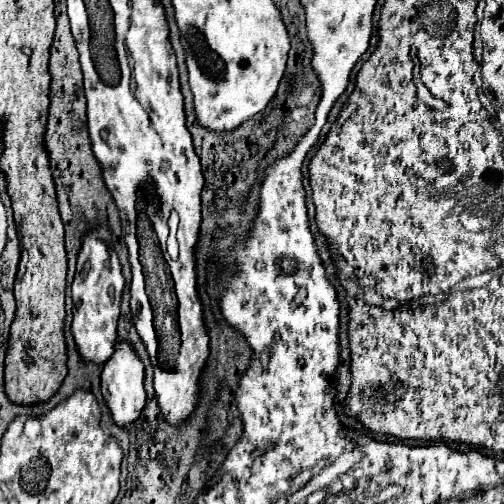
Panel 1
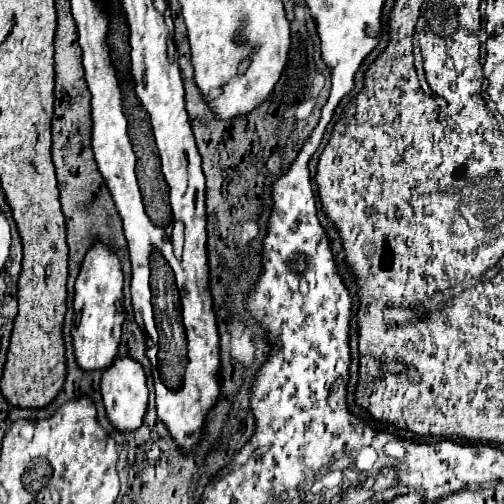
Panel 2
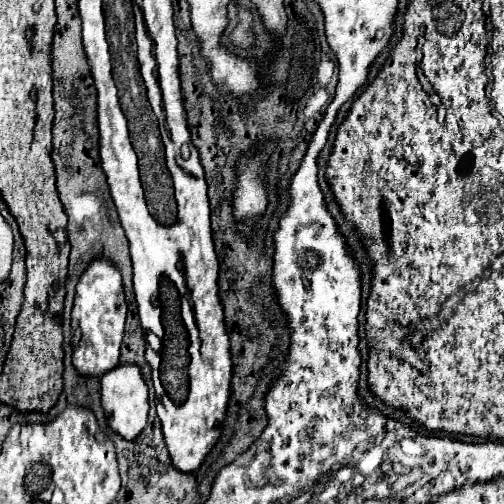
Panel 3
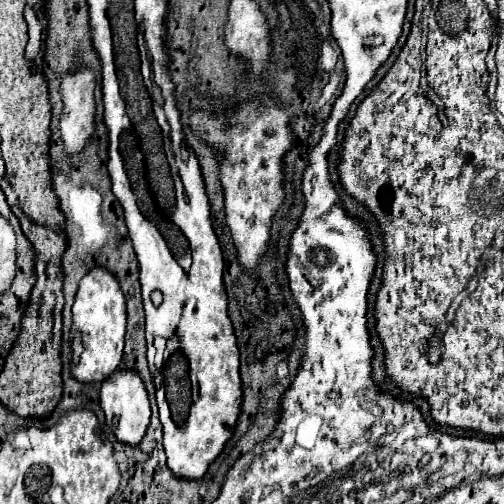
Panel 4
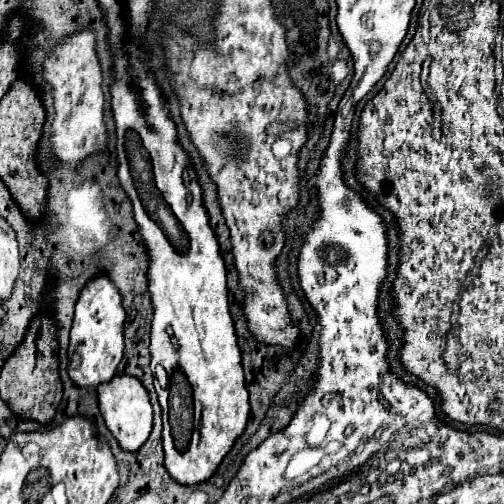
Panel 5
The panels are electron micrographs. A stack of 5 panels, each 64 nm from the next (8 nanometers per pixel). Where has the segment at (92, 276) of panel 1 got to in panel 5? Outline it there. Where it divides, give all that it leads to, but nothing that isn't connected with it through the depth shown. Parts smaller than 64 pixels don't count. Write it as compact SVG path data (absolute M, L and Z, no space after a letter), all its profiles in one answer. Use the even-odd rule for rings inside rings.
M108 276L94 278L80 294L74 314L74 324L70 330L70 346L68 352L80 356L80 366L70 370L70 380L80 388L92 388L104 384L114 378L116 368L122 360L124 350L124 318L126 312L122 308L122 296L116 286L108 280Z

